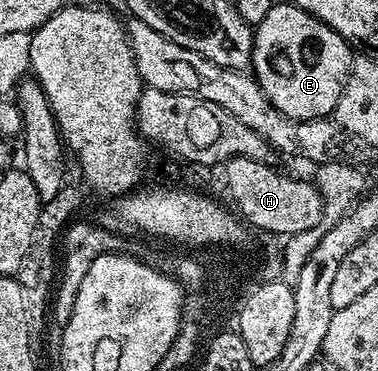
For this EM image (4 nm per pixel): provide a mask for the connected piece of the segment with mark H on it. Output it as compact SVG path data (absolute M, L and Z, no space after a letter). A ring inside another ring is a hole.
M233 156L221 167L228 182L226 196L235 204L230 203L237 215L251 229L259 228L262 232L275 232L281 238L289 238L323 223L322 195L311 181L309 184L306 180L293 180L277 172L270 164L261 164L243 156Z

